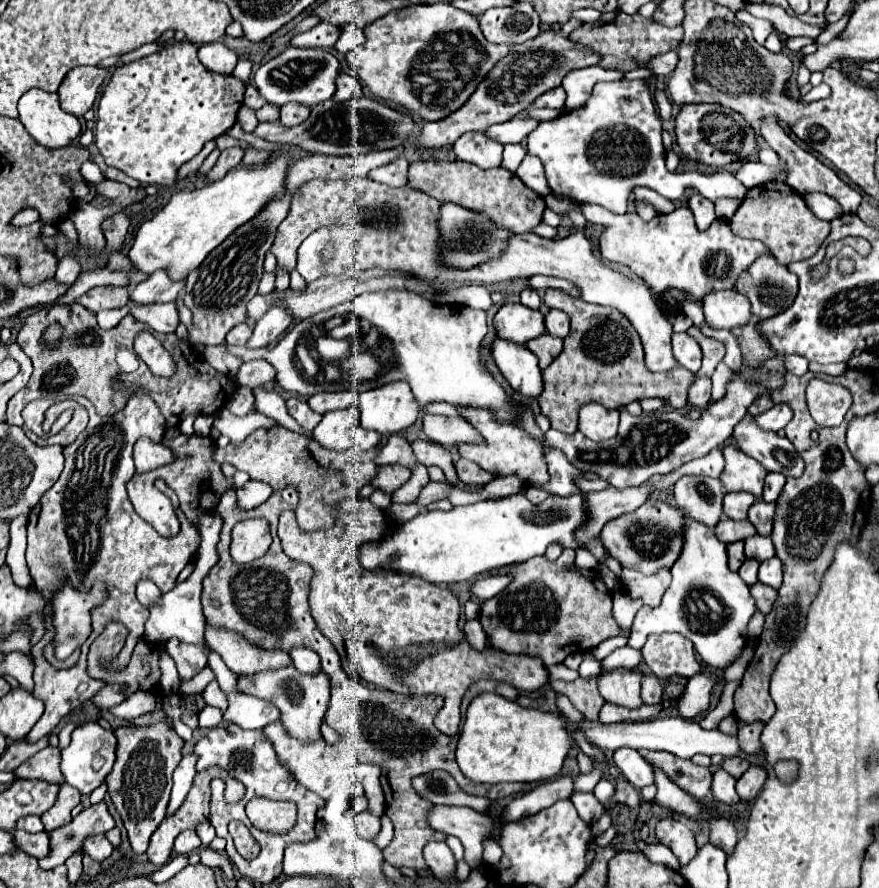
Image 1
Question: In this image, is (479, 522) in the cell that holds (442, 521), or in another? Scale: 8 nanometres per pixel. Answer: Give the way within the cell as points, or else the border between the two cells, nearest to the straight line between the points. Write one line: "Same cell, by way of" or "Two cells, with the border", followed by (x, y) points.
Same cell, by way of (460, 530)

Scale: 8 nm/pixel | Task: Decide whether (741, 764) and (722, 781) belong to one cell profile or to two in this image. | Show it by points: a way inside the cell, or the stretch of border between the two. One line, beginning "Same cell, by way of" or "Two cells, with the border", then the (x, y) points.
Two cells, with the border (721, 767), (723, 767), (727, 772), (729, 772), (729, 774), (731, 774), (731, 776), (734, 776), (737, 779)

